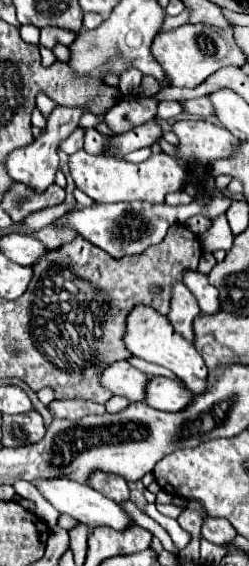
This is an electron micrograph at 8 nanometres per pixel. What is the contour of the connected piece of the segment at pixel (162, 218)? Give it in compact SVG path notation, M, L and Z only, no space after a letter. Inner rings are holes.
M212 198L208 206L200 206L196 200L188 206L168 206L168 204L148 204L148 202L128 202L128 204L94 204L88 208L78 208L72 214L66 214L56 220L58 226L68 226L80 234L90 244L102 248L112 258L120 260L124 256L138 256L152 244L160 244L168 228L176 222L186 222L194 214L204 214L206 218L216 218L218 214L230 208L230 198Z

